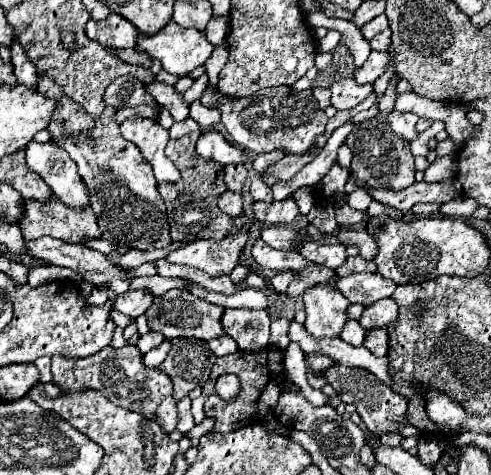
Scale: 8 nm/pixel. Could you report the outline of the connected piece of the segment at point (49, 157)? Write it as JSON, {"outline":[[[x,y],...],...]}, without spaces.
{"outline":[[[32,142],[26,148],[26,164],[54,190],[54,196],[68,208],[84,210],[90,206],[88,188],[84,180],[80,180],[78,168],[64,148]]]}

